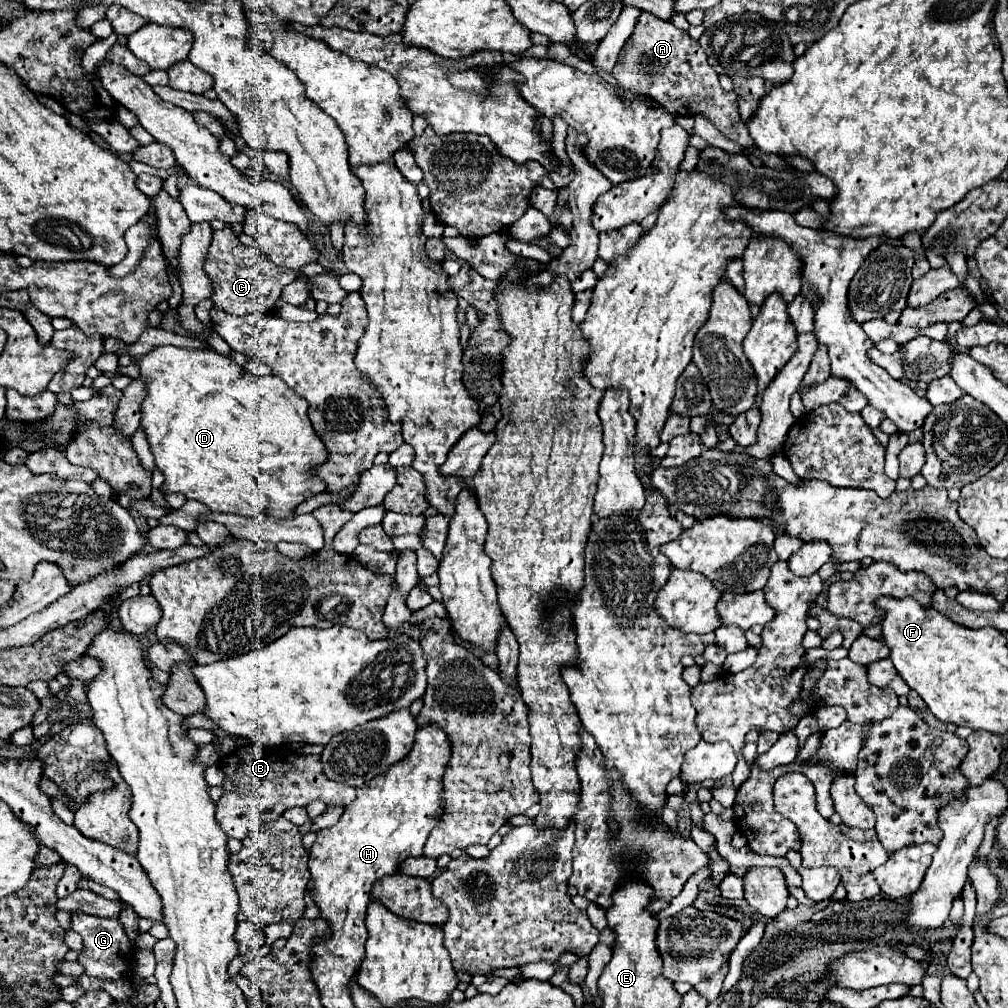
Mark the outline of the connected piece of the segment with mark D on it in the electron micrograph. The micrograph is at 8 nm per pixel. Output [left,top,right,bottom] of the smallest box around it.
[133,345,327,517]

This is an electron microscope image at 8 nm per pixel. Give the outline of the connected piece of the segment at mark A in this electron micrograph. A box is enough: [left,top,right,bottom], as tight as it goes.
[613,11,753,149]

